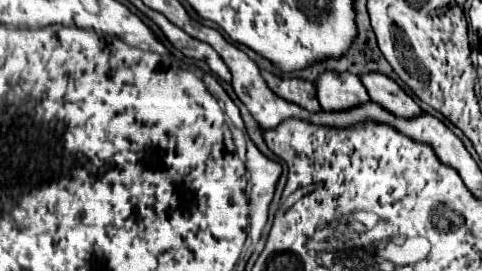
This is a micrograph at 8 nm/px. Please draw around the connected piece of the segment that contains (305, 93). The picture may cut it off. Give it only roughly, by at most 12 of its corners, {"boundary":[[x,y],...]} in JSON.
{"boundary":[[261,71],[267,85],[287,101],[319,111],[313,83]]}

